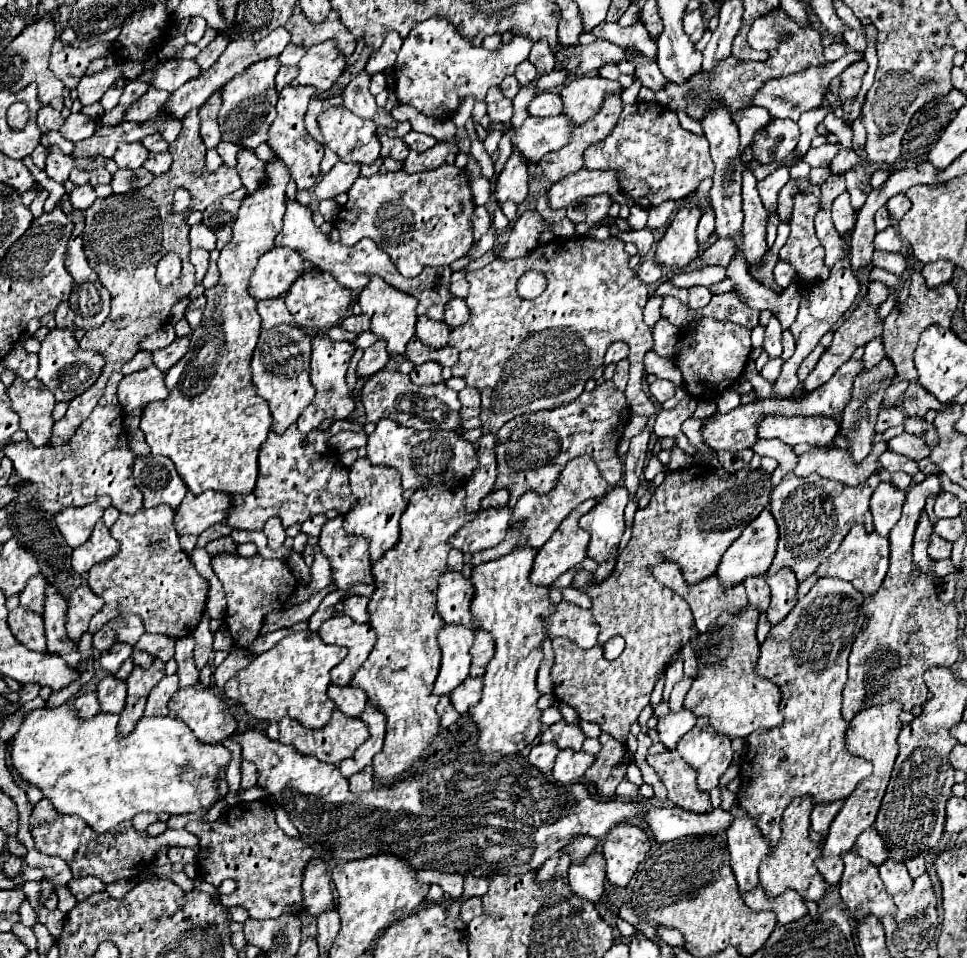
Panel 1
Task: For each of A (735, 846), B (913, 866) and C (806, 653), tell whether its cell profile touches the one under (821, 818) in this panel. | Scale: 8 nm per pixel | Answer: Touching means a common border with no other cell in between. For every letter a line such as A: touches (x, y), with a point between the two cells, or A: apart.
A: apart
B: apart
C: touches (828, 802)

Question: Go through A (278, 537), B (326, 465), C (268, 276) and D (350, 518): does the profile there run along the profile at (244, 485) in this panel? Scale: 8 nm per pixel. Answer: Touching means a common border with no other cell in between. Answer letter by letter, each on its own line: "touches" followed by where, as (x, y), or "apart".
A: apart
B: touches (246, 494)
C: touches (253, 273)
D: apart

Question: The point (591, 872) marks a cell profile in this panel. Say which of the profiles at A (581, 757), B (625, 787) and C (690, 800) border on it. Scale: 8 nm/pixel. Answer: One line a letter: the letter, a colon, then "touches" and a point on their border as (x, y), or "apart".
A: apart
B: apart
C: apart

